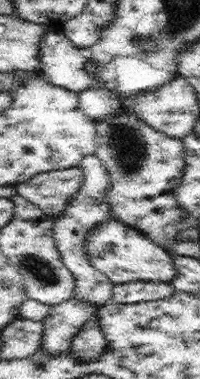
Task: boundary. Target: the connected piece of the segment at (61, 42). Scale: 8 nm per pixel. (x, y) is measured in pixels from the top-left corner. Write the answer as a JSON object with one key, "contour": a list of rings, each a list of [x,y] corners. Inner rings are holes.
{"contour":[[[49,29],[42,42],[42,66],[40,72],[56,86],[84,93],[95,84],[88,69],[90,55],[77,46],[68,34],[58,29]]]}

